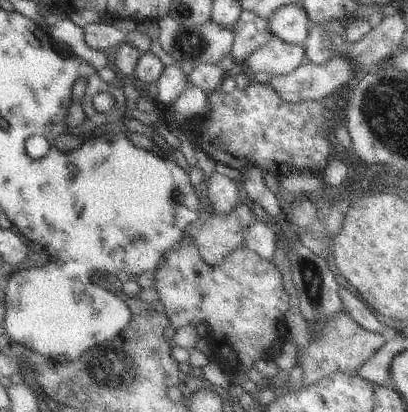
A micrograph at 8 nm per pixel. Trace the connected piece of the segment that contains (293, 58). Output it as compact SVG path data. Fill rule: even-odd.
M273 35L259 50L256 50L245 64L251 72L271 72L274 75L286 75L297 70L305 61L306 46L292 45Z

